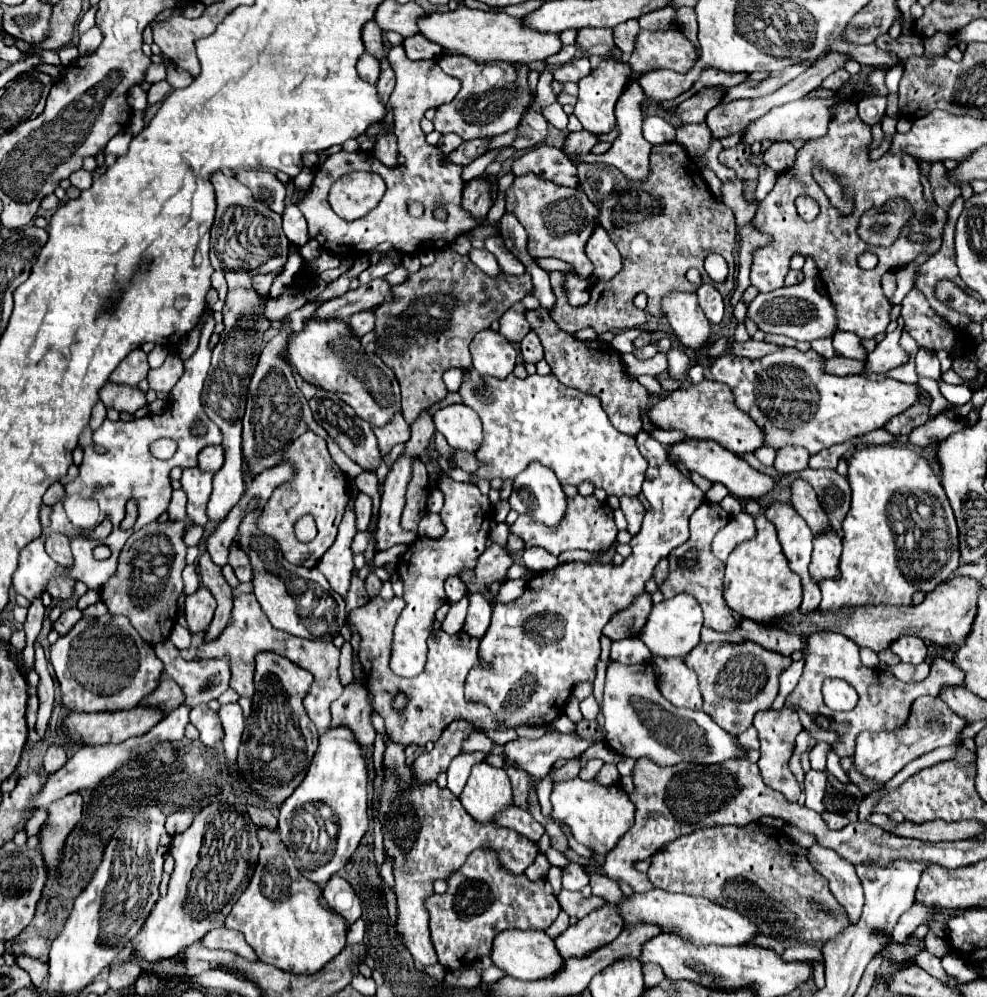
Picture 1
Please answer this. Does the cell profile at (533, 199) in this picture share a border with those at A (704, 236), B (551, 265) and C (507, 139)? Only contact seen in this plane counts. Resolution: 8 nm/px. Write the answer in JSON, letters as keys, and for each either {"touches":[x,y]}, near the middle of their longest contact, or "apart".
{"A":{"touches":[590,200]},"B":{"touches":[561,260]},"C":"apart"}

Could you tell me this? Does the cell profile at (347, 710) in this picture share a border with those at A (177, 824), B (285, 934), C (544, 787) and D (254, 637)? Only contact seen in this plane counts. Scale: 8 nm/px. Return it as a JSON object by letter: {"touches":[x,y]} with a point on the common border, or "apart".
{"A":"apart","B":"apart","C":"apart","D":{"touches":[331,703]}}

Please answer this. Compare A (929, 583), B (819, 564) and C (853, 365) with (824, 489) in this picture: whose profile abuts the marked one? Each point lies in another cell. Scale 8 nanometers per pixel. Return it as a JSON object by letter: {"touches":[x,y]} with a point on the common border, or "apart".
{"A":{"touches":[849,507]},"B":{"touches":[835,531]},"C":"apart"}

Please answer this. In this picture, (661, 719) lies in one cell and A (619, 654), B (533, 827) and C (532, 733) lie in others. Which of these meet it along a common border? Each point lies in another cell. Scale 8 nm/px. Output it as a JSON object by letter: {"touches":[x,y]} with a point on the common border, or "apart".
{"A":{"touches":[628,664]},"B":"apart","C":"apart"}

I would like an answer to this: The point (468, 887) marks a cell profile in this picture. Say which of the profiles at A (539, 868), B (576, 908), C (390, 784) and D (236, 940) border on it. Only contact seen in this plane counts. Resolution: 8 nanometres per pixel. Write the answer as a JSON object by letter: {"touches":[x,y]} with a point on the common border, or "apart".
{"A":{"touches":[532,880]},"B":{"touches":[557,902]},"C":{"touches":[498,861]},"D":"apart"}

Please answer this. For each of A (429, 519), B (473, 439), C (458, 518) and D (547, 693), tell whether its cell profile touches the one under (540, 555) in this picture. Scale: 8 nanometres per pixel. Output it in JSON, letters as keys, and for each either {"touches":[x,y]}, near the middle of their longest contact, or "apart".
{"A":"apart","B":"apart","C":"apart","D":{"touches":[547,569]}}

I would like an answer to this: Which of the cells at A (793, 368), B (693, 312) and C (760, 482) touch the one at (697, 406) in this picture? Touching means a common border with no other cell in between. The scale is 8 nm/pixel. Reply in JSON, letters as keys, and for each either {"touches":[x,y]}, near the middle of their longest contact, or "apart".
{"A":{"touches":[741,409]},"B":"apart","C":{"touches":[715,442]}}

